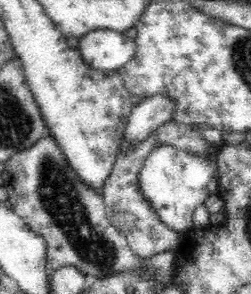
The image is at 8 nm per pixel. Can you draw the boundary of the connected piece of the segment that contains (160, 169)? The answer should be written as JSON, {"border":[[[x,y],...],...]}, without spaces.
{"border":[[[159,143],[144,160],[138,182],[141,183],[142,194],[150,199],[161,221],[183,234],[194,230],[192,218],[194,209],[200,204],[205,204],[210,195],[217,194],[220,174],[216,152],[212,154],[212,162],[208,162],[200,156],[170,146],[169,143]]]}

